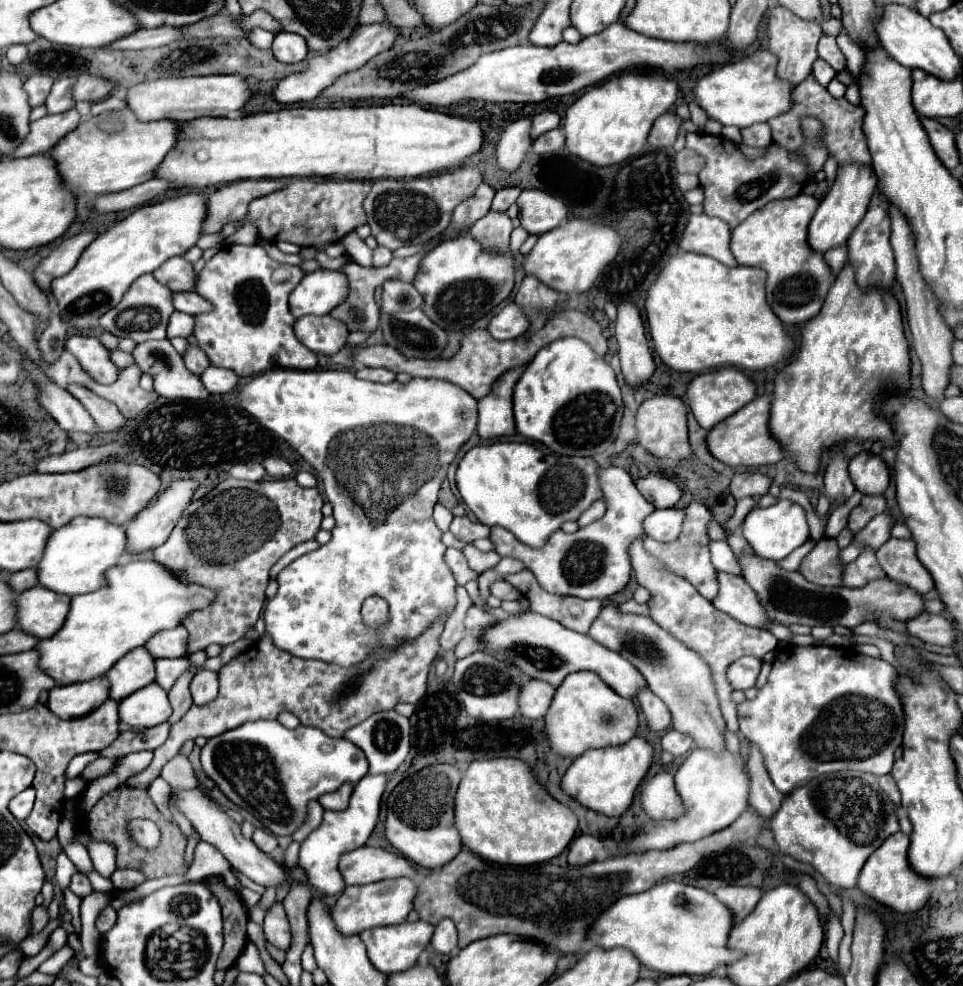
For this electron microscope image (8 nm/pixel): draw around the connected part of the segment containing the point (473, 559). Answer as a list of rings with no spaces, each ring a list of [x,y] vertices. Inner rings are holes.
[[[472,544],[464,546],[464,548],[462,548],[462,554],[466,556],[470,568],[476,570],[476,572],[480,572],[480,574],[486,572],[486,570],[492,570],[492,568],[498,564],[498,560],[500,560],[498,552],[480,552],[480,550],[474,548]]]

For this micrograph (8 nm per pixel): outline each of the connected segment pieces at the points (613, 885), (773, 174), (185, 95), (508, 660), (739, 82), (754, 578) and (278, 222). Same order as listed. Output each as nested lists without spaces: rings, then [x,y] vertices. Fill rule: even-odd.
[[[742,812],[742,816],[726,830],[686,846],[676,846],[674,850],[642,854],[642,858],[638,858],[638,854],[618,856],[604,862],[568,868],[550,862],[534,866],[502,866],[492,864],[470,850],[462,850],[452,862],[420,880],[414,910],[420,914],[420,920],[430,924],[450,918],[456,924],[460,948],[488,936],[516,934],[556,948],[560,954],[576,954],[588,940],[588,930],[594,920],[616,900],[650,890],[654,886],[654,876],[658,882],[666,876],[688,872],[702,858],[742,840],[756,838],[762,822],[764,818]]]
[[[802,118],[800,120],[802,134],[806,138],[804,146],[798,150],[798,158],[790,158],[790,152],[780,146],[780,144],[770,144],[766,148],[766,154],[760,158],[746,158],[740,148],[730,142],[728,138],[722,136],[712,136],[706,132],[696,132],[696,134],[686,134],[686,148],[694,150],[700,154],[706,164],[702,168],[700,176],[700,186],[704,190],[704,212],[708,216],[716,216],[724,220],[730,228],[736,228],[742,224],[750,214],[756,210],[764,208],[768,202],[778,200],[778,198],[792,198],[798,196],[808,182],[818,170],[822,170],[828,150],[822,142],[824,126],[818,118]]]
[[[220,74],[220,76],[196,76],[196,78],[158,78],[142,82],[126,92],[126,104],[142,122],[152,120],[192,120],[198,116],[226,116],[238,112],[250,98],[250,88],[242,76]]]
[[[524,612],[520,616],[510,616],[506,620],[498,620],[482,634],[482,652],[492,654],[500,662],[514,666],[528,678],[544,680],[552,686],[558,686],[562,678],[570,672],[578,670],[590,670],[596,672],[616,694],[622,698],[634,700],[642,690],[646,690],[646,680],[626,658],[622,658],[618,652],[606,650],[598,642],[590,640],[586,634],[578,634],[560,622],[546,618],[536,612]]]
[[[756,50],[752,56],[734,60],[702,76],[694,86],[696,102],[706,110],[710,118],[716,118],[724,126],[748,128],[758,122],[768,122],[770,118],[792,108],[794,86],[776,74],[776,66],[778,58],[772,52]]]
[[[740,556],[738,558],[742,566],[742,576],[744,580],[756,590],[758,598],[762,600],[762,606],[770,612],[770,618],[774,618],[778,624],[806,624],[806,626],[858,626],[866,618],[862,610],[872,610],[874,616],[890,614],[892,618],[898,620],[910,620],[914,614],[924,612],[924,598],[912,590],[908,584],[894,582],[888,578],[872,580],[862,588],[846,588],[846,586],[814,586],[802,578],[800,572],[788,572],[776,566],[774,560],[758,558],[754,556]]]
[[[300,178],[276,192],[254,198],[248,204],[246,220],[256,222],[264,240],[286,240],[298,246],[322,248],[324,244],[334,242],[336,236],[346,236],[366,222],[362,200],[370,192],[370,186],[370,182],[362,180],[314,182],[310,178]]]

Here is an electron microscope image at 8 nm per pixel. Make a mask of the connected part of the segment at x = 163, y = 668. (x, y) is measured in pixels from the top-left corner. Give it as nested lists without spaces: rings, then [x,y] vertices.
[[[176,658],[176,660],[156,660],[154,670],[156,670],[156,682],[164,688],[170,690],[170,686],[176,682],[178,674],[186,672],[190,668],[190,662],[186,658]]]

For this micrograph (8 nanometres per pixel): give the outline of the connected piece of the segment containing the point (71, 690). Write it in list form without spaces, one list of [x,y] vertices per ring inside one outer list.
[[[94,678],[90,682],[76,682],[74,686],[54,686],[46,708],[66,720],[90,714],[90,710],[96,710],[104,700],[108,700],[108,682],[104,678]]]

